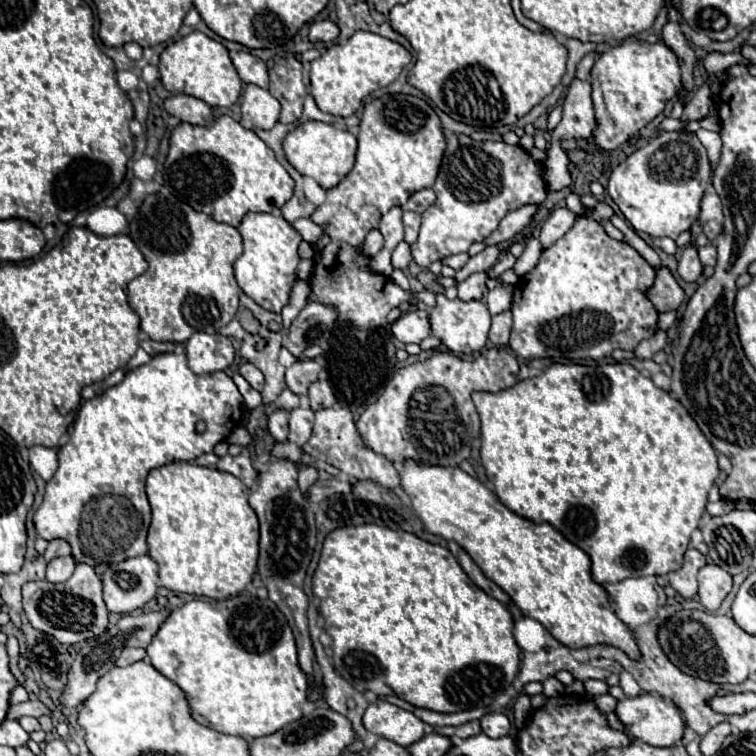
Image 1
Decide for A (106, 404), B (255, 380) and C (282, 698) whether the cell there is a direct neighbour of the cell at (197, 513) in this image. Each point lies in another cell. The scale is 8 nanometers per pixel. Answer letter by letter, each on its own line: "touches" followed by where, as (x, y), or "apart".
A: touches (148, 499)
B: apart
C: touches (206, 598)

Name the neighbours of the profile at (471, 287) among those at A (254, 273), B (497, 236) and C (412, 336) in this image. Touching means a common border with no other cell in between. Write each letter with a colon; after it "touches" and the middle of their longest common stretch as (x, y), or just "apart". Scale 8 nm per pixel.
A: apart
B: apart
C: apart

